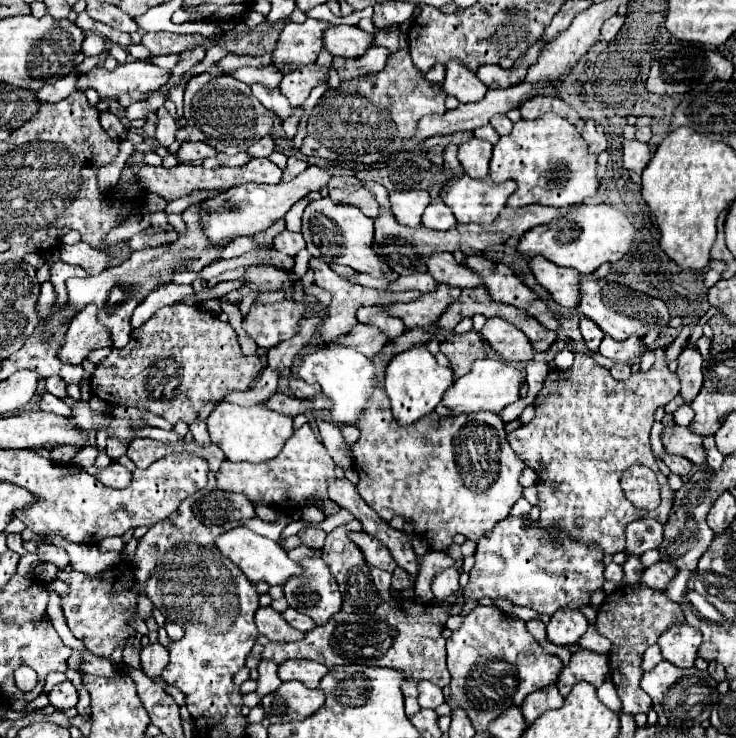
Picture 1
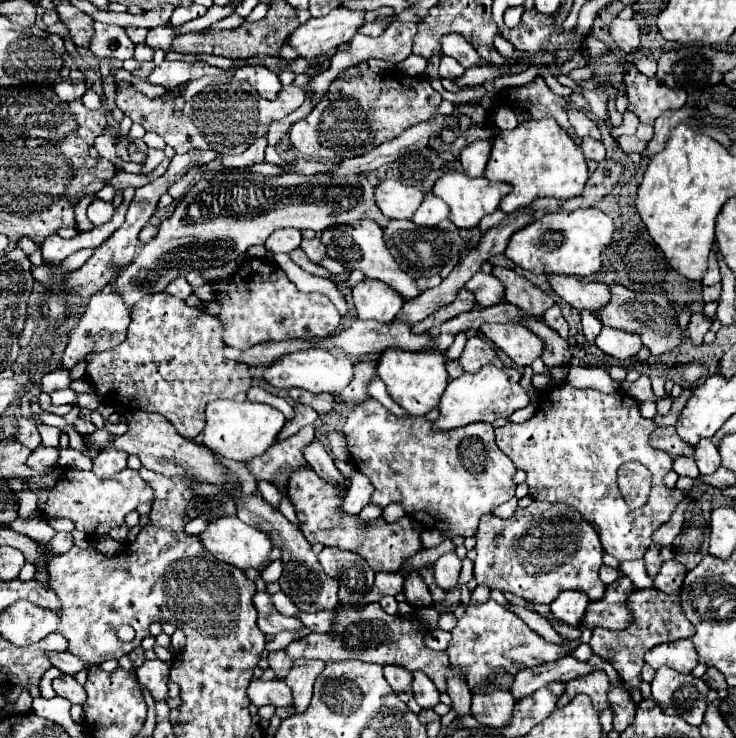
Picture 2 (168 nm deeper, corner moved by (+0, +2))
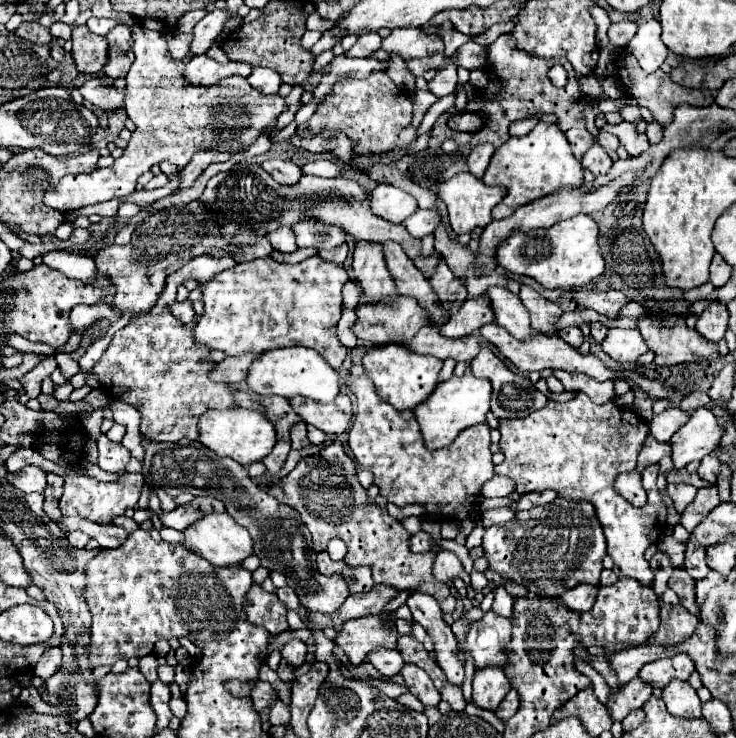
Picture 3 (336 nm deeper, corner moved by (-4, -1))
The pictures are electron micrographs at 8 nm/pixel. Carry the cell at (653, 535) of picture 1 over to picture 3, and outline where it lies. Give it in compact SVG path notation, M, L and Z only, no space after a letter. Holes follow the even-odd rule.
M716 487L698 489L694 501L686 507L686 511L680 513L680 525L682 525L688 533L692 533L692 531L696 529L696 525L698 525L716 505L720 505Z

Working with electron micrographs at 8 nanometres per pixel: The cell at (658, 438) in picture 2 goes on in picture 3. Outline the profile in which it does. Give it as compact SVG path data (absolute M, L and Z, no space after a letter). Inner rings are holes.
M648 435L646 441L644 441L644 447L640 449L638 465L640 467L648 467L652 463L658 463L662 457L670 457L670 453L672 453L670 443L660 443L652 435Z

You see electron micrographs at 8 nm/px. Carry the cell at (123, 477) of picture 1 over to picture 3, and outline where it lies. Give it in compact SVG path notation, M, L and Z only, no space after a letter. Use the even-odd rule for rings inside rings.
M104 433L96 439L98 449L98 467L108 473L120 473L130 461L130 451L122 443L112 443Z

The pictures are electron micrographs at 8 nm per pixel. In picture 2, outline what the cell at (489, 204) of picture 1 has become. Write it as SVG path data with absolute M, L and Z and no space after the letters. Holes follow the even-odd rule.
M446 172L442 178L438 178L438 182L434 184L432 194L442 198L448 208L450 214L448 218L458 226L458 228L474 228L480 224L480 220L488 214L492 214L494 210L498 210L500 200L512 190L510 184L502 184L502 182L490 182L488 178L468 178L464 172Z

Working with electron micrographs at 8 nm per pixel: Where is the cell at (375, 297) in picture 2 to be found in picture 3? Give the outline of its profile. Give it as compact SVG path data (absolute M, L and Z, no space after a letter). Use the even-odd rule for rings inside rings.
M368 241L356 243L352 269L354 269L356 283L360 285L364 299L368 303L394 301L398 297L396 285L386 269L380 243L368 243Z

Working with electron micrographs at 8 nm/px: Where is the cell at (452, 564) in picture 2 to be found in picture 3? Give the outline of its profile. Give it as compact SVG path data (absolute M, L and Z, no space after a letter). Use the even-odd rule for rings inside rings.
M438 551L436 561L434 561L434 577L442 583L450 583L458 577L468 581L468 573L464 571L460 559L450 551Z

